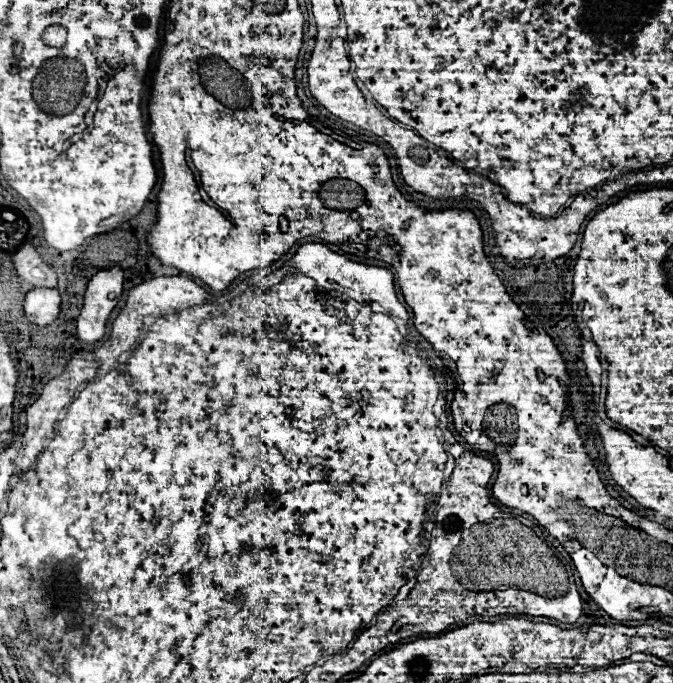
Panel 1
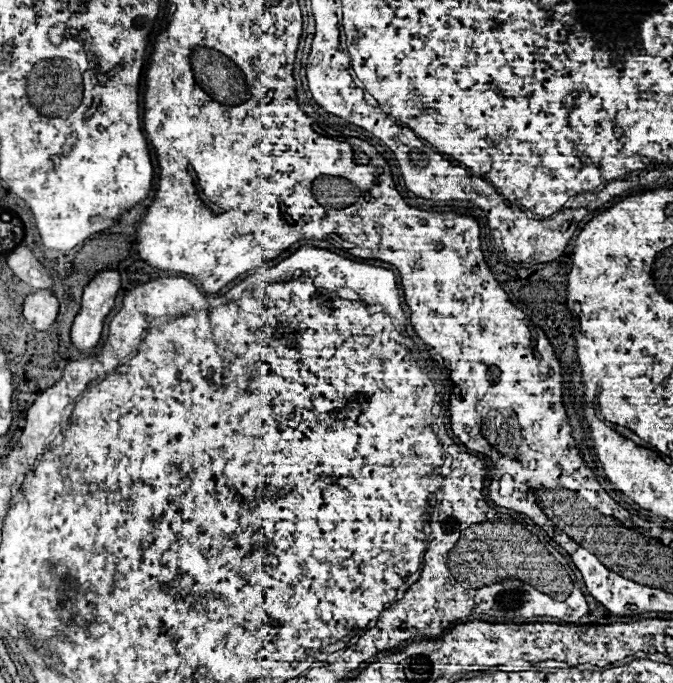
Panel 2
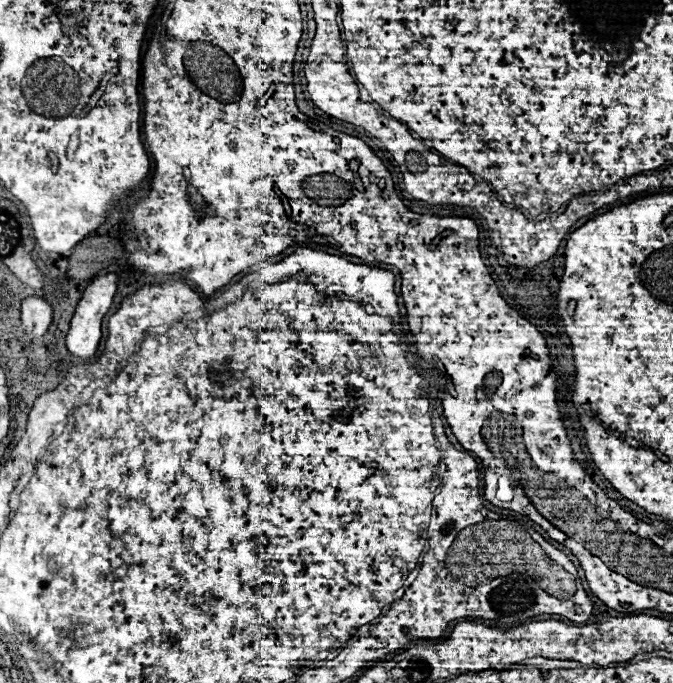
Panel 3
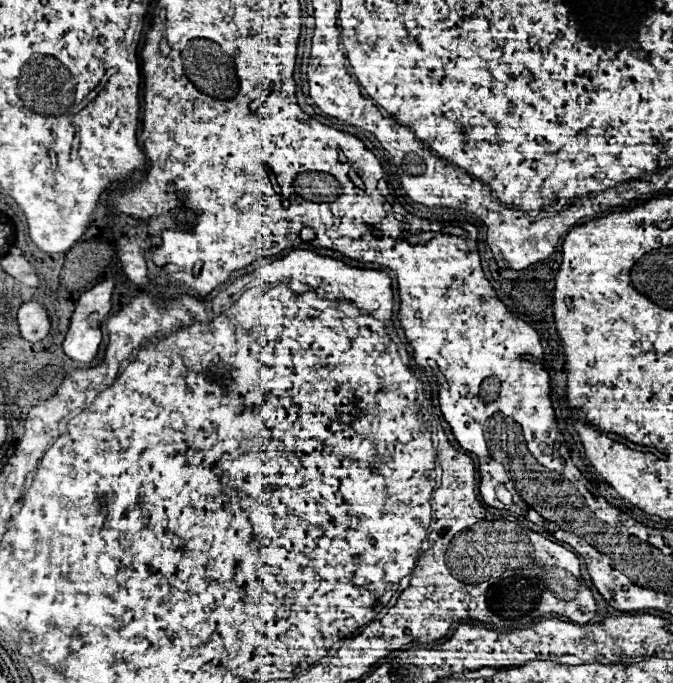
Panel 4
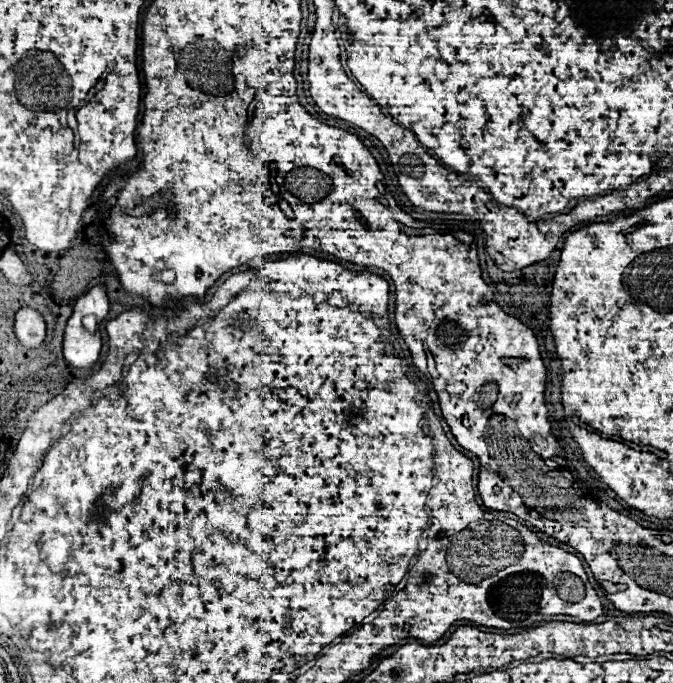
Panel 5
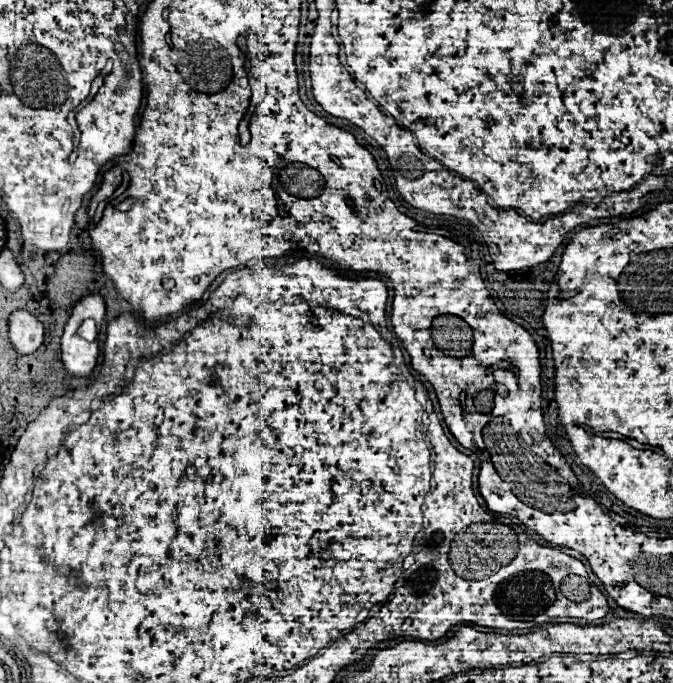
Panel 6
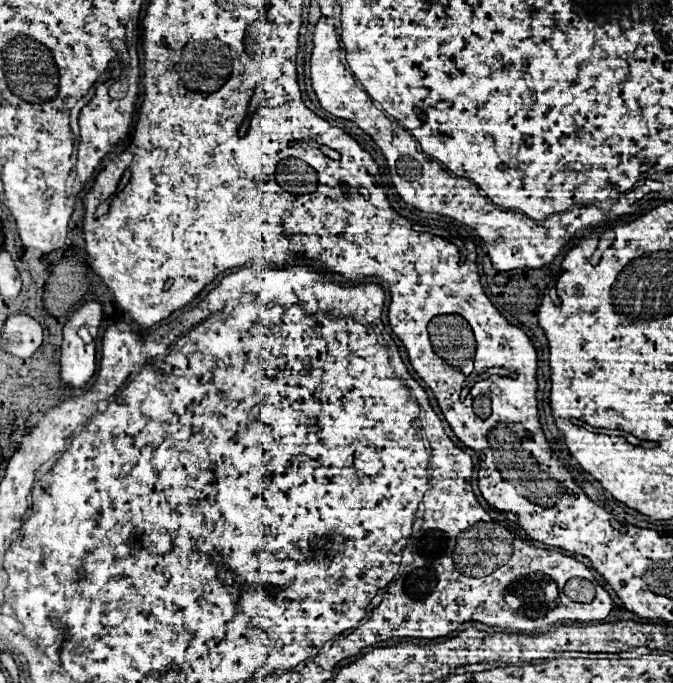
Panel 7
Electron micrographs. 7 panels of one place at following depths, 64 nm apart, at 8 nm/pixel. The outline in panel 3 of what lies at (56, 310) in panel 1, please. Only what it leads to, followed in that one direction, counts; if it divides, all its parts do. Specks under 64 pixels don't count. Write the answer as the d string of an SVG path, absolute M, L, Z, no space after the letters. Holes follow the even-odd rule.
M30 296L22 302L22 326L32 338L40 338L52 324L52 308L44 298Z

